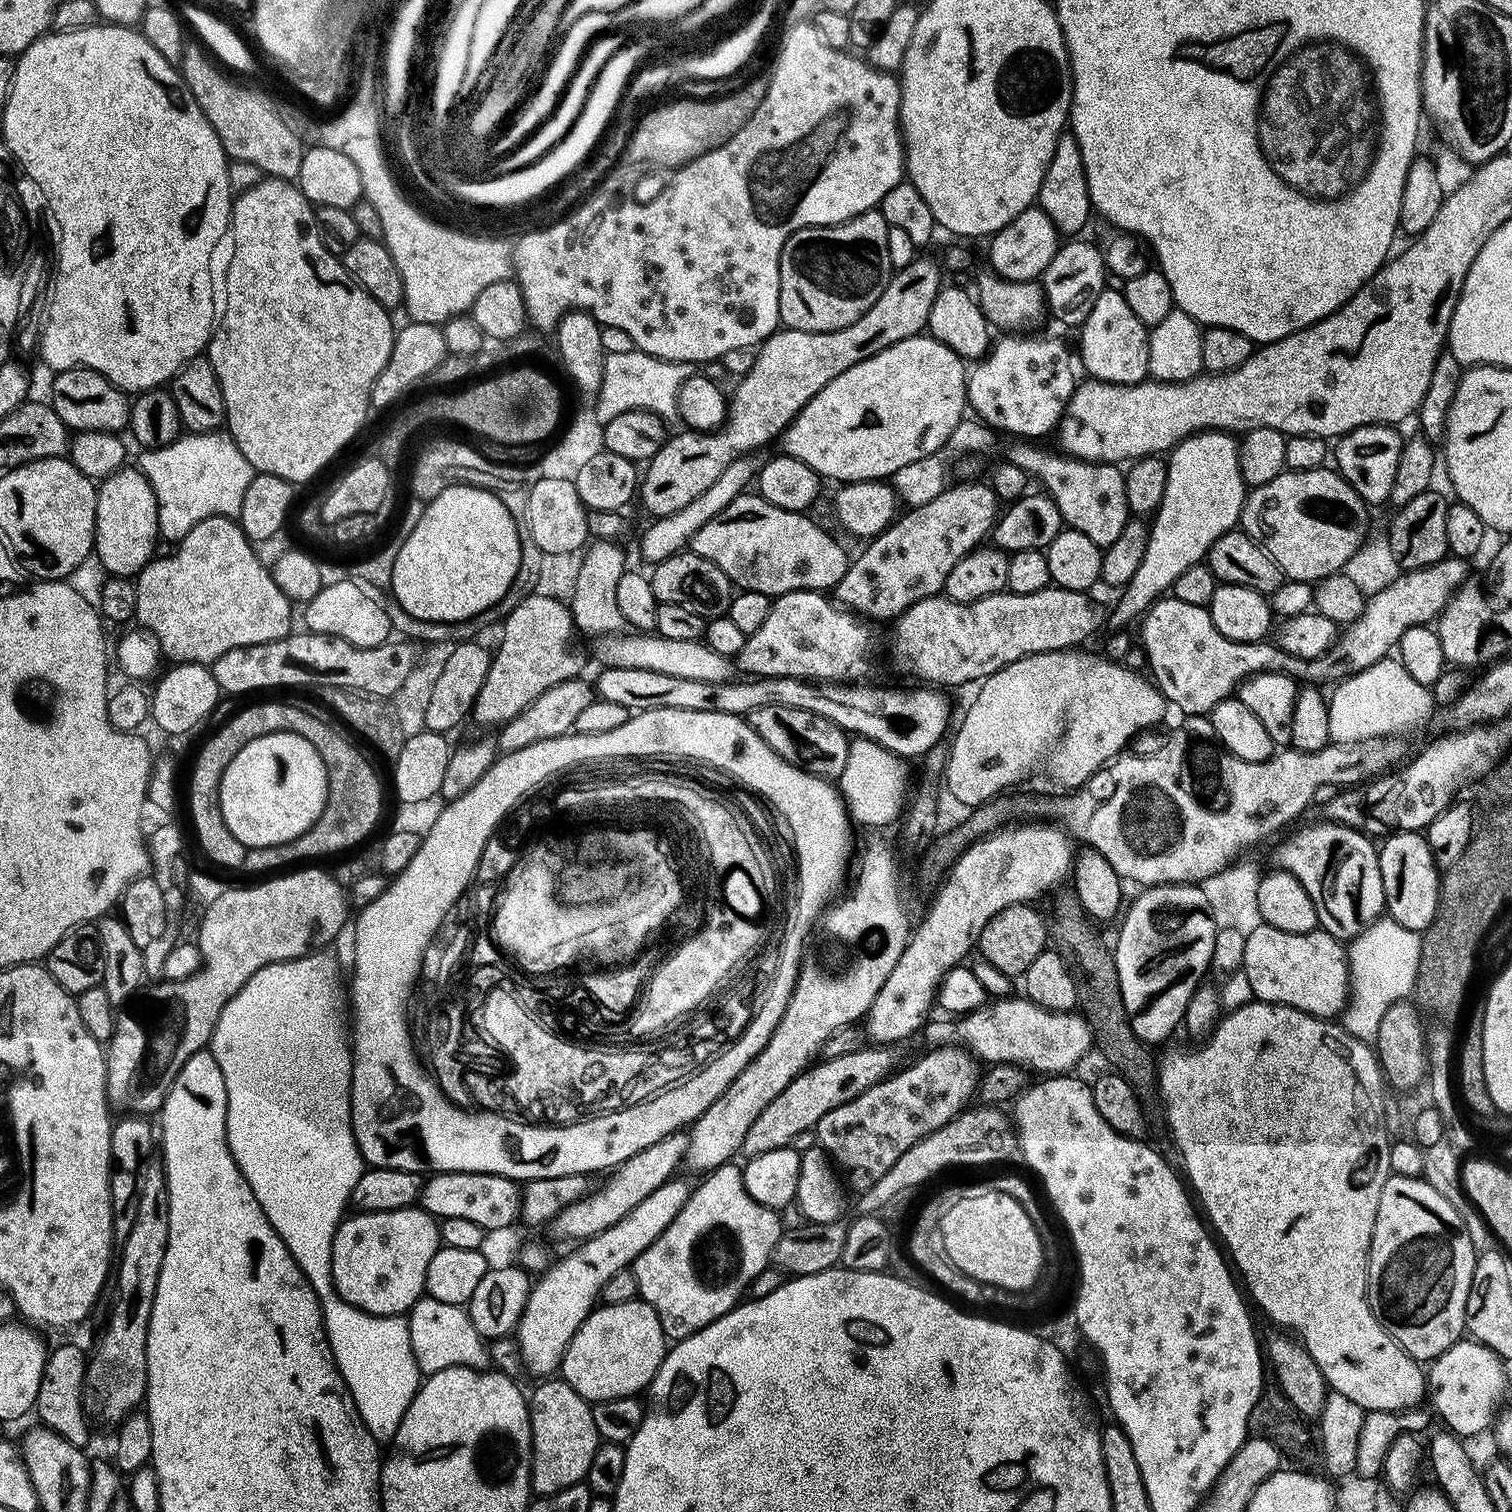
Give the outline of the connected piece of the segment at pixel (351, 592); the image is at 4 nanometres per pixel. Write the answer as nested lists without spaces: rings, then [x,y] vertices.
[[[345,578],[333,584],[324,584],[321,591],[313,600],[303,605],[303,627],[310,632],[326,634],[327,636],[337,636],[359,648],[373,648],[374,646],[385,643],[389,639],[388,632],[390,633],[388,615],[386,614],[383,603],[379,599],[375,600],[371,595],[375,596],[367,587],[361,586],[351,578]]]

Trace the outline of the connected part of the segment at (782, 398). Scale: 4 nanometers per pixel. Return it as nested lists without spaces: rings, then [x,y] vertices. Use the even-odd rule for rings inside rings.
[[[918,256],[909,266],[897,269],[891,282],[887,284],[882,297],[874,302],[858,321],[842,330],[828,332],[810,332],[780,328],[763,341],[757,349],[757,354],[750,370],[745,374],[734,392],[730,394],[728,416],[716,430],[716,468],[726,470],[727,466],[742,455],[755,453],[756,449],[770,443],[775,437],[781,437],[801,409],[808,404],[810,398],[818,394],[838,375],[845,373],[851,366],[865,361],[882,350],[904,341],[908,337],[919,335],[928,325],[929,314],[937,298],[943,282],[941,263],[934,257]]]

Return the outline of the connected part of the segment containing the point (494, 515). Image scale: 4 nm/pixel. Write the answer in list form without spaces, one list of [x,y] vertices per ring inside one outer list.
[[[455,484],[425,503],[418,526],[410,530],[410,538],[402,542],[402,550],[398,550],[398,558],[394,558],[390,589],[391,595],[412,615],[413,621],[437,620],[440,624],[452,624],[499,605],[518,573],[521,533],[516,532],[507,506],[498,497],[495,491],[486,488]]]

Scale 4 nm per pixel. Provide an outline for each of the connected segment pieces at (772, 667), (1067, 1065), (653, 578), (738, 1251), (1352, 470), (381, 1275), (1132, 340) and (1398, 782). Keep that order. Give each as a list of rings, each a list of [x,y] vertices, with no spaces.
[[[787,592],[773,599],[770,614],[766,614],[766,622],[762,622],[761,628],[747,637],[740,652],[734,657],[734,664],[739,671],[740,668],[744,671],[741,673],[752,678],[799,676],[813,682],[860,682],[872,668],[868,661],[872,636],[867,626],[855,612],[848,611],[823,592]]]
[[[996,998],[957,1020],[940,1018],[944,1020],[925,1023],[922,1028],[924,1040],[928,1046],[959,1042],[985,1065],[1018,1064],[1033,1073],[1044,1072],[1040,1074],[1071,1073],[1075,1069],[1072,1067],[1088,1051],[1093,1051],[1092,1027],[1083,1015],[1075,1011],[1052,1012],[1030,999],[1014,999]]]
[[[691,550],[676,552],[664,559],[651,569],[648,577],[657,603],[686,606],[705,618],[725,615],[732,604],[734,585],[729,576],[714,562]]]
[[[729,1162],[718,1166],[701,1180],[704,1181],[693,1187],[674,1222],[666,1226],[664,1233],[638,1257],[630,1269],[639,1299],[656,1311],[665,1337],[672,1342],[693,1336],[741,1303],[751,1280],[769,1267],[774,1246],[782,1235],[781,1213],[777,1209],[762,1206],[762,1202],[754,1202],[754,1198],[746,1194],[744,1174],[739,1163]]]
[[[1367,424],[1361,428],[1355,428],[1352,432],[1348,432],[1344,436],[1339,437],[1337,448],[1334,448],[1334,456],[1336,452],[1336,464],[1341,476],[1346,482],[1350,482],[1350,486],[1354,486],[1354,490],[1364,500],[1364,503],[1369,506],[1375,506],[1389,499],[1394,486],[1394,474],[1398,474],[1398,458],[1402,454],[1405,441],[1400,440],[1400,436],[1395,427],[1387,424]]]
[[[419,1206],[349,1215],[336,1227],[332,1243],[336,1293],[371,1316],[404,1316],[425,1295],[430,1260],[441,1247],[437,1217]]]
[[[1105,290],[1094,302],[1094,310],[1078,329],[1080,335],[1080,360],[1087,375],[1107,384],[1138,384],[1149,375],[1149,329],[1130,310],[1123,291]]]
[[[1492,722],[1448,730],[1445,736],[1438,737],[1433,744],[1422,749],[1412,761],[1409,759],[1403,766],[1367,781],[1363,786],[1337,791],[1336,797],[1324,808],[1328,815],[1325,817],[1337,824],[1359,828],[1368,834],[1388,834],[1393,830],[1426,830],[1457,799],[1456,788],[1470,780],[1479,781],[1487,777],[1504,759],[1510,748],[1508,746],[1510,744],[1507,739],[1498,738],[1495,723]]]

